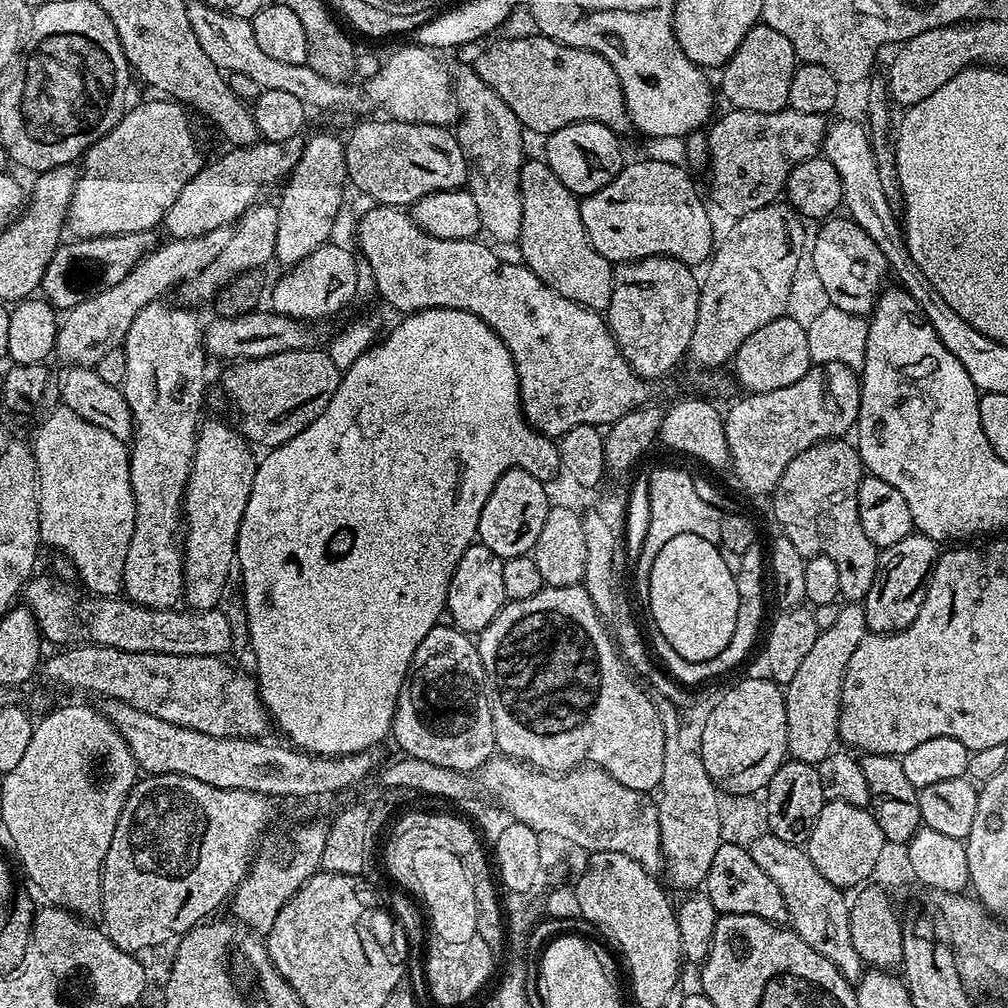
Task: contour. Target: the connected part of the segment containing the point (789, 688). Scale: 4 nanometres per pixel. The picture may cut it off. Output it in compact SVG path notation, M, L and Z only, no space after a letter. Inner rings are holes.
M856 602L845 603L838 612L838 619L830 626L830 630L821 632L814 642L810 654L802 658L802 666L790 678L784 688L784 701L786 702L786 742L788 743L788 756L794 760L801 760L807 764L820 765L832 752L837 751L840 738L840 695L842 682L846 678L846 666L850 666L850 654L858 650L858 642L869 635L866 626L866 614L863 607Z

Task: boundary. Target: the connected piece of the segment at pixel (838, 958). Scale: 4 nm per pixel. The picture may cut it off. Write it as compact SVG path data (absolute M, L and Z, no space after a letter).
M763 834L755 838L747 846L750 858L766 870L770 882L782 890L782 898L786 902L786 910L790 917L791 927L818 954L822 954L850 982L859 981L862 975L862 961L854 950L854 942L850 942L849 901L841 889L834 887L822 874L818 874L818 866L810 862L807 851L801 845L787 844L782 838L771 834Z

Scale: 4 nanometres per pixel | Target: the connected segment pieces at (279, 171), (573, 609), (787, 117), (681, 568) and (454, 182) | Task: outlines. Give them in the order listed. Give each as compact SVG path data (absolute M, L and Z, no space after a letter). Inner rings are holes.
M260 140L248 148L229 149L218 160L201 167L182 188L164 217L162 222L169 232L167 235L178 240L200 237L210 230L235 223L255 205L263 184L289 175L289 167L280 166L281 146L273 140Z
M580 584L561 588L545 586L541 592L534 594L534 598L508 600L494 622L490 622L490 626L479 633L478 647L482 666L492 664L492 656L496 656L496 640L500 640L500 636L504 636L504 632L508 632L508 628L512 628L512 624L524 616L524 612L536 612L536 608L560 608L560 612L568 612L568 616L576 616L576 620L584 620L584 624L588 624L588 632L592 632L592 640L596 640L596 648L600 648L600 656L604 656L605 695L600 696L600 705L596 712L592 712L592 720L588 720L580 732L572 732L572 736L556 736L556 740L540 740L540 736L532 736L532 732L524 732L524 728L520 728L520 724L516 724L516 720L504 712L504 708L492 708L492 717L500 720L497 749L509 758L550 772L561 773L583 764L603 768L630 790L655 793L663 774L663 726L658 718L658 710L653 698L648 697L624 673L626 664L618 651L617 641L607 627L604 629L605 621L595 609L590 594Z
M789 107L770 114L737 108L728 110L718 120L707 129L706 143L712 172L712 196L728 218L777 203L779 196L776 195L787 189L788 175L794 166L811 156L821 155L829 125L824 116L802 114Z
M678 534L678 538L670 538L670 542L658 550L658 558L654 558L654 566L650 570L650 594L646 604L652 611L655 631L664 635L669 649L689 664L700 664L714 658L734 634L734 622L738 618L736 573L733 565L724 561L720 550L717 545L706 542L706 538L698 538L698 534Z
M379 119L362 121L346 136L344 157L351 187L353 184L380 206L411 206L423 196L467 185L468 160L464 157L462 146L456 141L455 131L439 124L411 124L405 120Z

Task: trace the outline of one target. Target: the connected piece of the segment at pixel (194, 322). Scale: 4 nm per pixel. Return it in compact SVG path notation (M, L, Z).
M168 302L147 304L138 314L138 318L134 318L134 322L128 331L128 337L122 345L122 353L124 352L124 384L122 383L122 391L124 393L124 401L132 407L135 424L134 436L135 440L137 439L136 445L132 444L130 448L131 464L129 466L133 495L136 498L136 525L134 526L133 540L130 542L129 553L126 554L122 592L132 603L141 604L147 608L176 608L181 603L184 594L184 565L180 553L182 544L178 537L182 532L184 491L192 474L193 460L196 457L196 434L202 423L200 407L204 404L204 360L206 361L206 349L202 339L202 323L200 324L199 318L194 313L187 312L187 310L192 311L187 307L171 308L170 305L164 303Z

